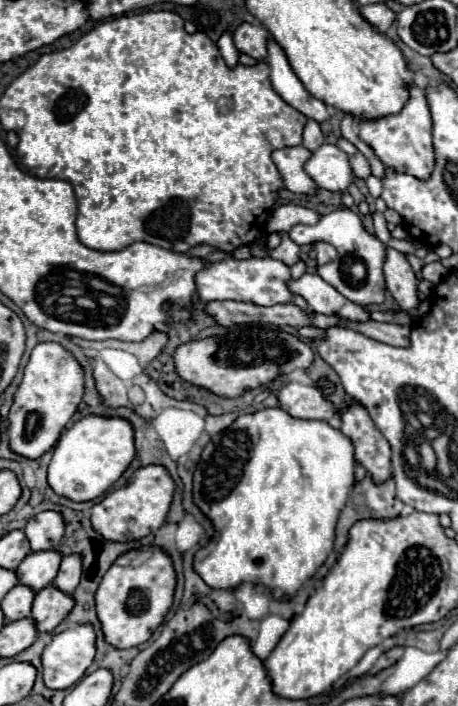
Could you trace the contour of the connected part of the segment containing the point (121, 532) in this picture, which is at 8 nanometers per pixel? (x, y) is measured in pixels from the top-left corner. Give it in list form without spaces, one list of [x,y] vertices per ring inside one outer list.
[[[148,464],[138,468],[130,482],[110,492],[102,502],[92,508],[92,526],[106,540],[138,540],[158,530],[168,516],[176,484],[166,468],[160,464]]]

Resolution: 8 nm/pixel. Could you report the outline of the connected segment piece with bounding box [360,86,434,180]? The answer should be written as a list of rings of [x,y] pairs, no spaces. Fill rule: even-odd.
[[[410,88],[410,100],[400,114],[384,116],[376,122],[360,120],[360,138],[374,150],[384,166],[396,172],[406,172],[418,180],[428,180],[434,172],[434,144],[432,144],[432,118],[426,96],[420,88]]]

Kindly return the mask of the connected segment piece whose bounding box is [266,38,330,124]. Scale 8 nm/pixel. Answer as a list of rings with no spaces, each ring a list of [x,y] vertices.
[[[270,38],[268,40],[268,66],[270,66],[270,82],[274,90],[298,112],[302,112],[306,118],[316,120],[318,124],[326,122],[330,118],[328,106],[320,102],[318,98],[310,96],[294,70],[288,64],[288,58],[284,50]]]

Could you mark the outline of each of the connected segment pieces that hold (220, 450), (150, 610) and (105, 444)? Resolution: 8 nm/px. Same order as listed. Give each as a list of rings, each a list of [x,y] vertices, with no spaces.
[[[278,406],[264,408],[254,414],[238,416],[230,428],[226,428],[220,434],[210,438],[210,442],[206,444],[206,448],[202,452],[198,468],[194,472],[194,502],[212,520],[212,524],[216,528],[216,534],[212,536],[208,546],[204,546],[202,550],[198,550],[194,554],[194,570],[212,588],[238,588],[244,582],[256,582],[256,584],[268,586],[270,590],[282,590],[286,598],[294,596],[296,590],[302,586],[302,582],[306,578],[310,578],[316,572],[316,568],[324,564],[326,556],[332,552],[336,520],[338,520],[338,514],[344,508],[344,504],[350,496],[350,490],[354,486],[354,466],[356,466],[356,460],[354,460],[352,440],[346,434],[342,434],[338,428],[332,428],[330,424],[326,424],[322,420],[298,420],[298,418],[290,416],[288,412],[282,412],[282,408],[278,408]]]
[[[142,546],[122,554],[104,574],[96,590],[96,610],[104,638],[116,648],[132,648],[146,642],[164,622],[176,588],[174,562],[160,546]]]
[[[98,414],[84,416],[64,430],[54,446],[54,456],[48,466],[48,484],[56,494],[62,494],[74,502],[92,500],[124,474],[134,454],[134,426],[130,420]]]

